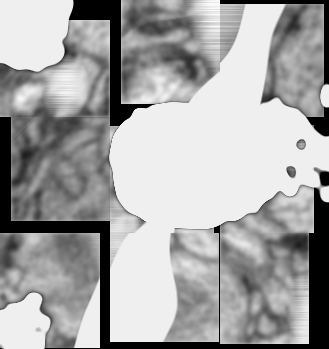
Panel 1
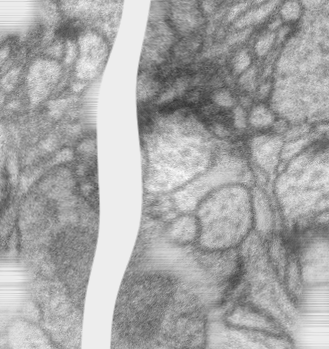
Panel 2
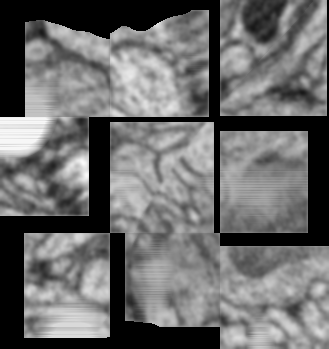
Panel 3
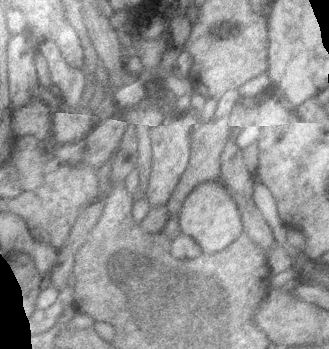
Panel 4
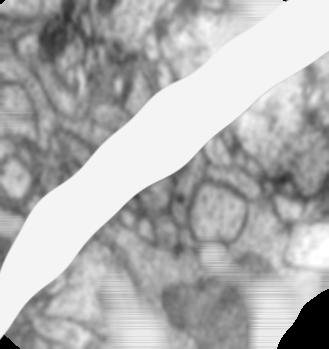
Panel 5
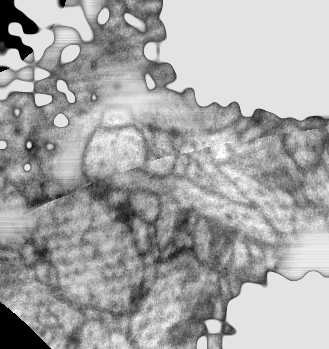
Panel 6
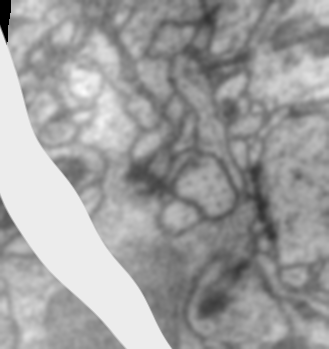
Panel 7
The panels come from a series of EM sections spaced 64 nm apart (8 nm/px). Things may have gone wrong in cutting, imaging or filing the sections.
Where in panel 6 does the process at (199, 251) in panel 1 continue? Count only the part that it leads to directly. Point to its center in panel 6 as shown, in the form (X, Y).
(120, 154)

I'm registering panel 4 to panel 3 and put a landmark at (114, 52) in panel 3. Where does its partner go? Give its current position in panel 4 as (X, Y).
(287, 114)

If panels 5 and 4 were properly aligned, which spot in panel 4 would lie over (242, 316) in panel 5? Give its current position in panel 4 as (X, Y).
(181, 329)

